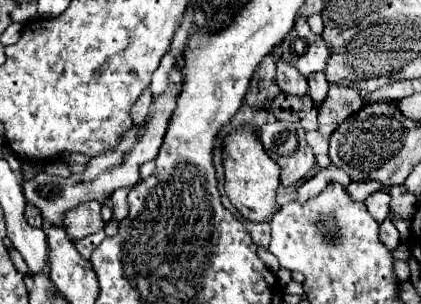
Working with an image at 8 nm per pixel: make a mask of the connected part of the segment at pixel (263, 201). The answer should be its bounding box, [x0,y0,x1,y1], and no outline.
[224,129,280,223]

